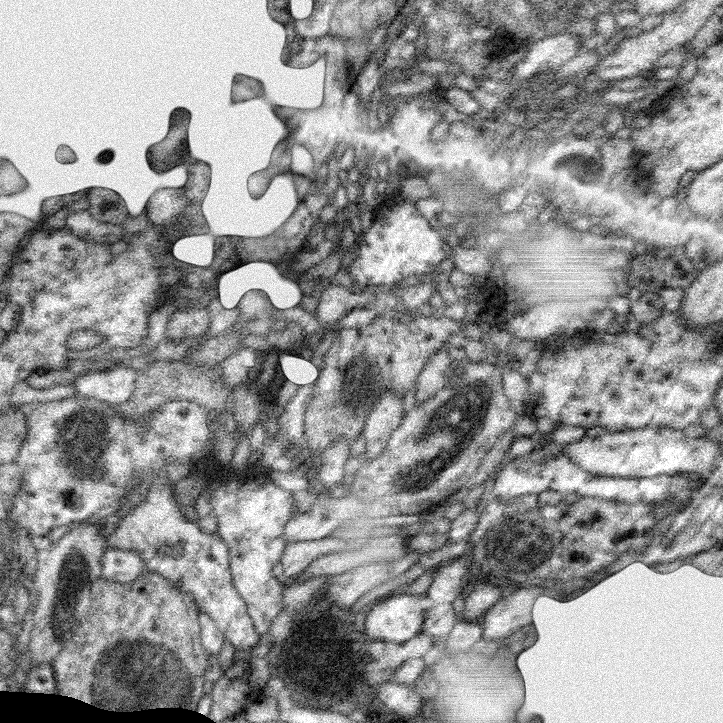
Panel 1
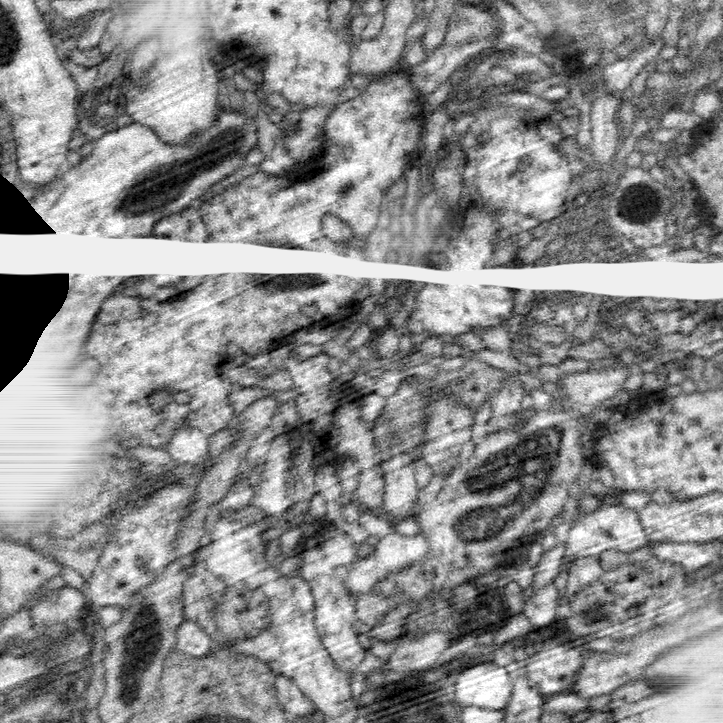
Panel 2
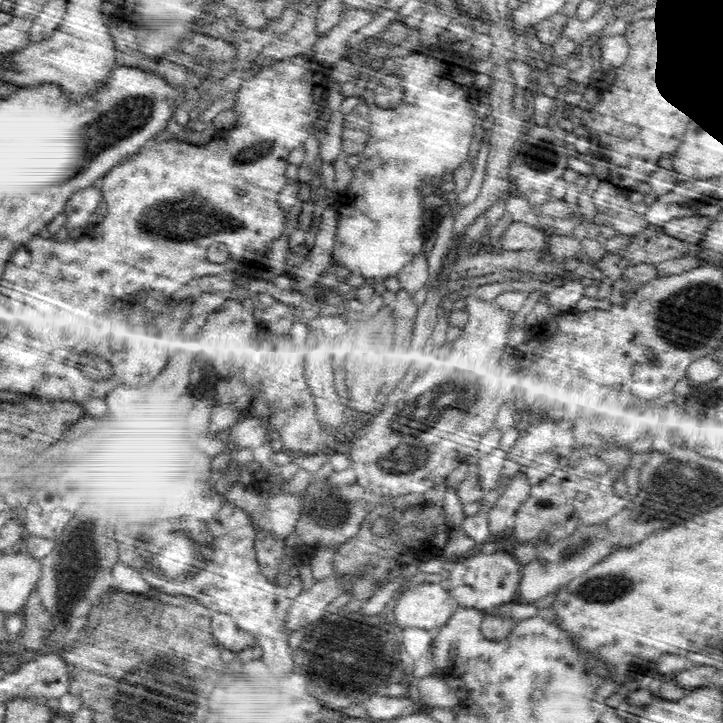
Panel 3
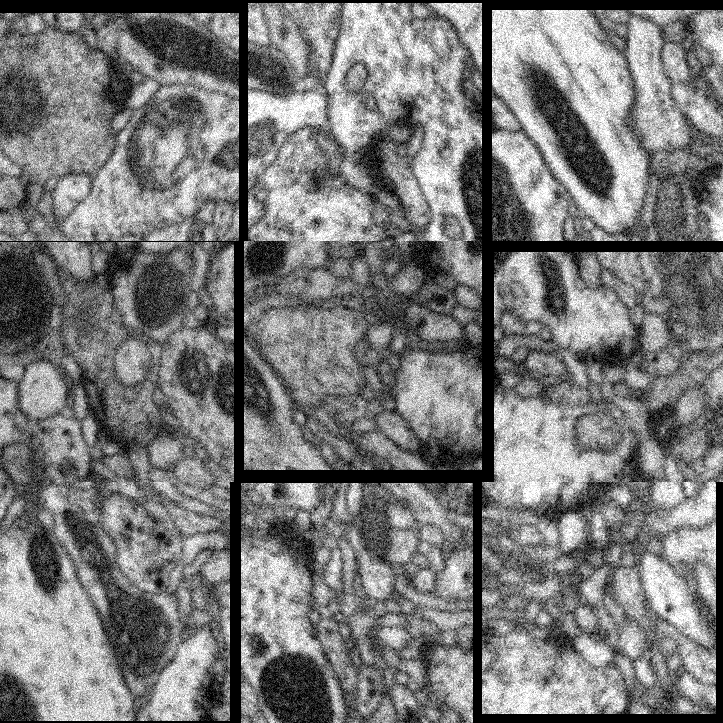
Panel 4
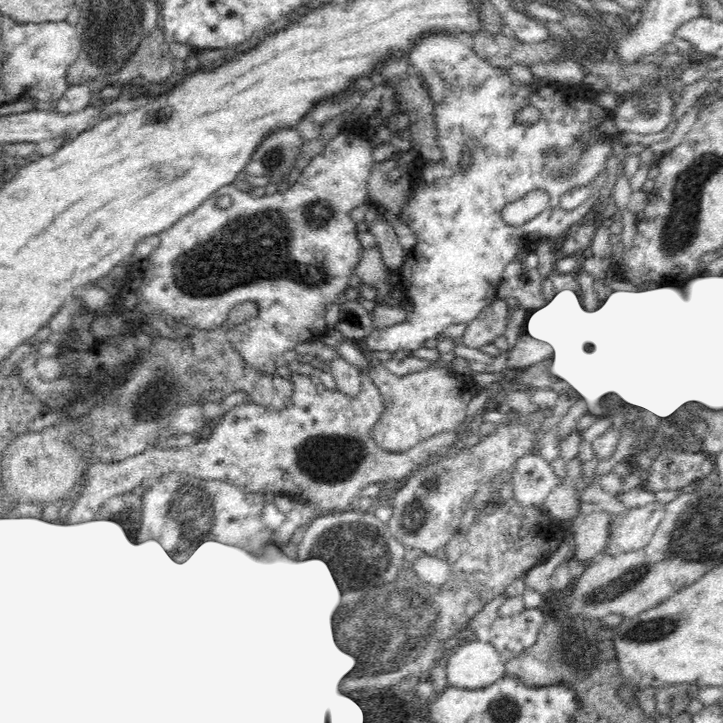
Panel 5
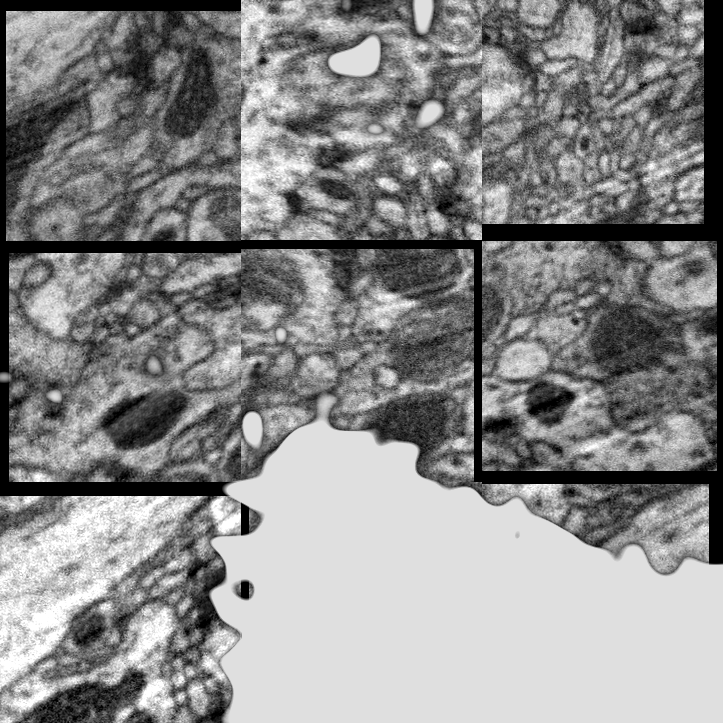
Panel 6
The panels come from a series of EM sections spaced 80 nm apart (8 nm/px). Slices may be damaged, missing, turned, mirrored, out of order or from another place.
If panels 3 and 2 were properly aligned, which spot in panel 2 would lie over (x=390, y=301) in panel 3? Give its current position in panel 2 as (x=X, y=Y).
(x=482, y=359)

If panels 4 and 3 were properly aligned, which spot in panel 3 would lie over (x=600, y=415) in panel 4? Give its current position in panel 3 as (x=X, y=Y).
(x=380, y=82)

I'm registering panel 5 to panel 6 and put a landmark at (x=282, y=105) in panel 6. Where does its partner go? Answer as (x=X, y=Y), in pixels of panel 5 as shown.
(x=509, y=188)

